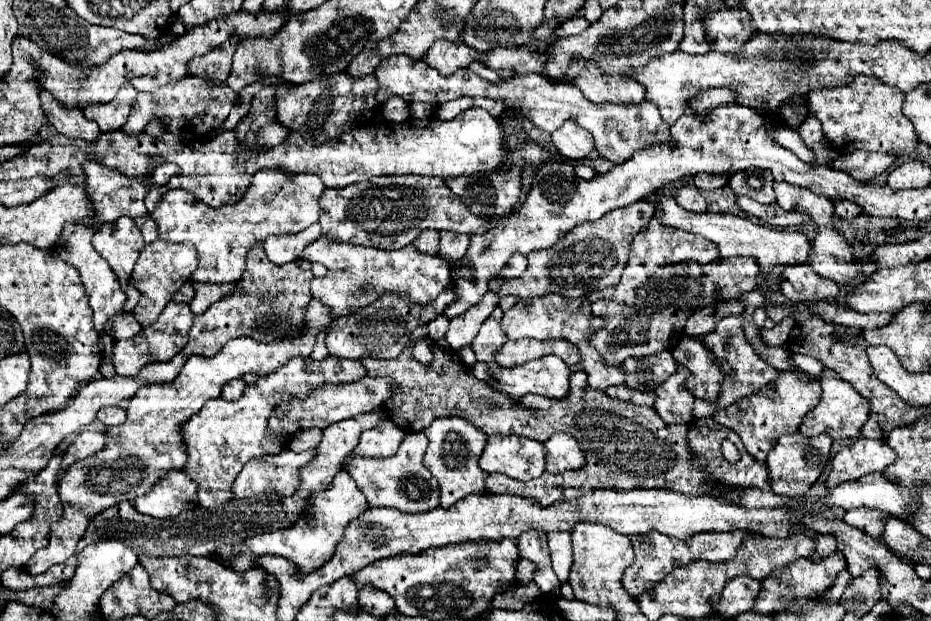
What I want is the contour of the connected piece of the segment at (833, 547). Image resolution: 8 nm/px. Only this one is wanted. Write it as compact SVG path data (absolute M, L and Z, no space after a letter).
M819 535L819 539L815 539L815 557L817 559L829 557L833 551L837 551L837 543L831 535Z

